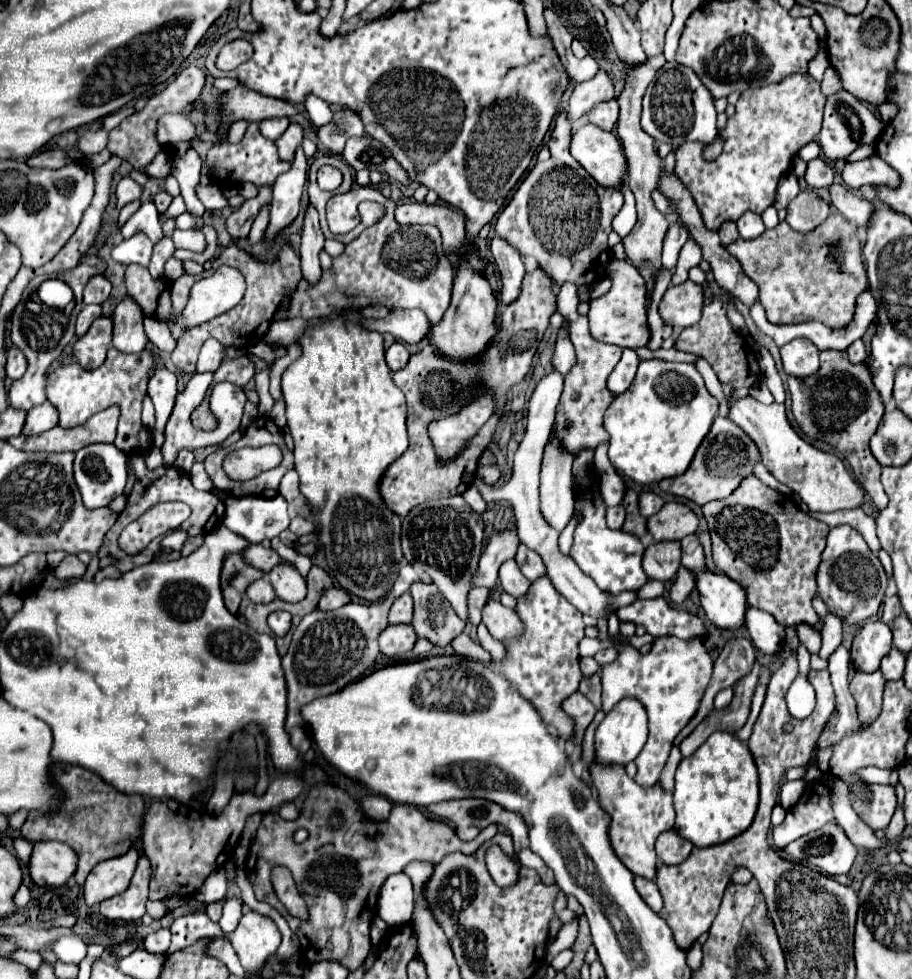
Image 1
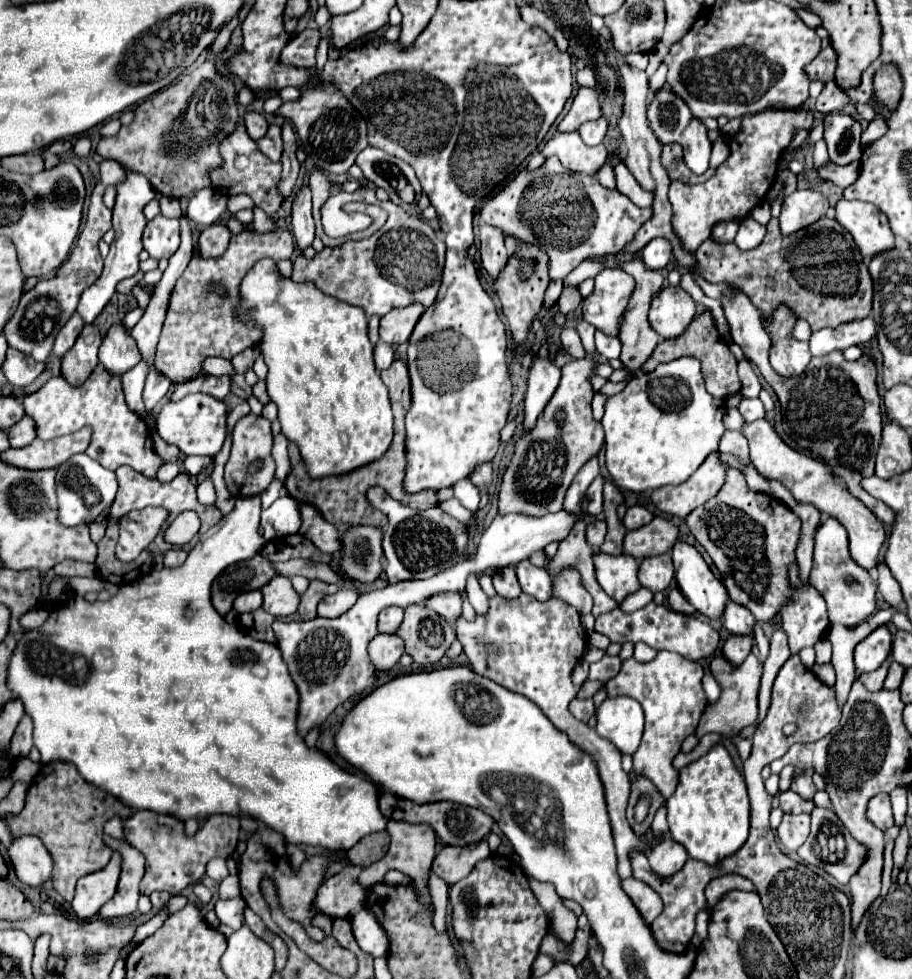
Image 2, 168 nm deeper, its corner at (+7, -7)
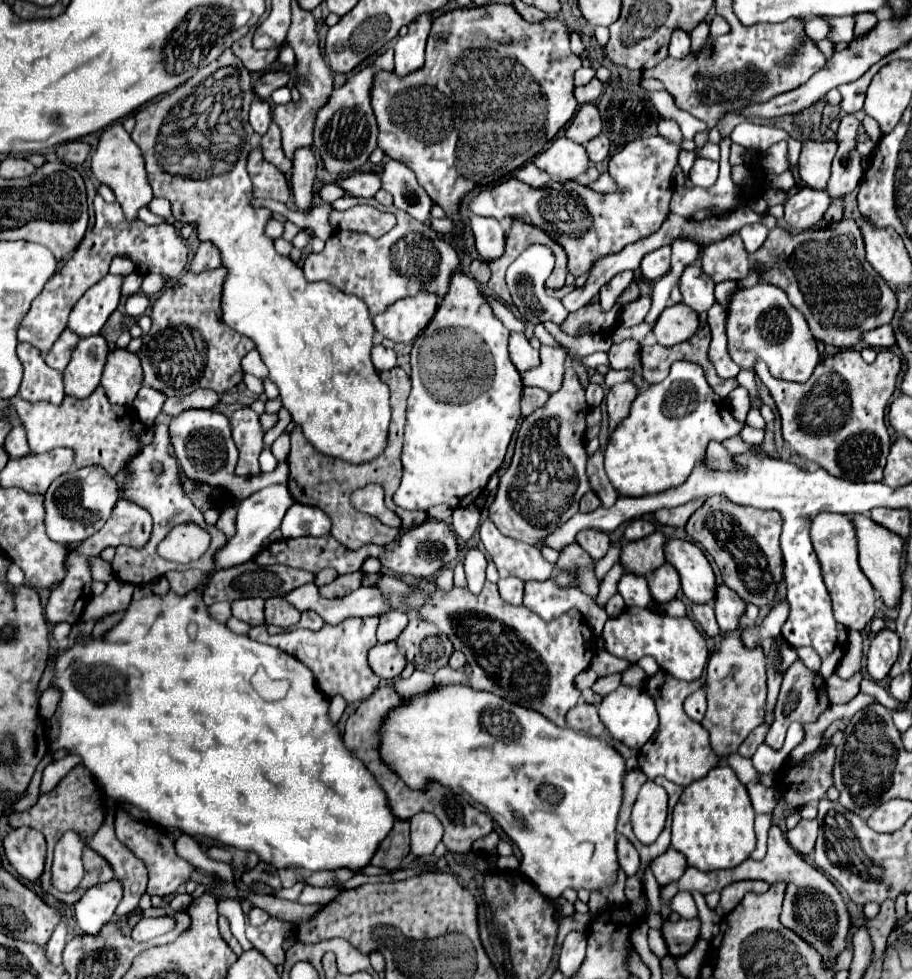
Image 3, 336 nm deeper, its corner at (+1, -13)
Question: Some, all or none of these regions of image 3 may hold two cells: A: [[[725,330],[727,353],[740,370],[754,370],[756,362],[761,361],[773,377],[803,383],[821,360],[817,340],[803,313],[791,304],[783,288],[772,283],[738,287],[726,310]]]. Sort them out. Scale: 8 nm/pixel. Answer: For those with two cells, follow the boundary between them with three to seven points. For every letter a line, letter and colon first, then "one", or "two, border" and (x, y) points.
A: one

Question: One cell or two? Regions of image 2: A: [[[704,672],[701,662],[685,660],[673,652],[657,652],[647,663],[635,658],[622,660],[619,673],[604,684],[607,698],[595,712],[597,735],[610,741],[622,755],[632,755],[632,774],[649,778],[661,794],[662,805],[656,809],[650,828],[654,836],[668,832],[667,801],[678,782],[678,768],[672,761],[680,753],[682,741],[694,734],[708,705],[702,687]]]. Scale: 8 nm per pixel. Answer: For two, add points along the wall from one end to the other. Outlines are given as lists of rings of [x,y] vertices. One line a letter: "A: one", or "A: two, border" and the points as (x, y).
A: two, border (607, 698), (613, 695), (632, 696), (642, 709), (643, 731), (640, 742), (632, 756)

